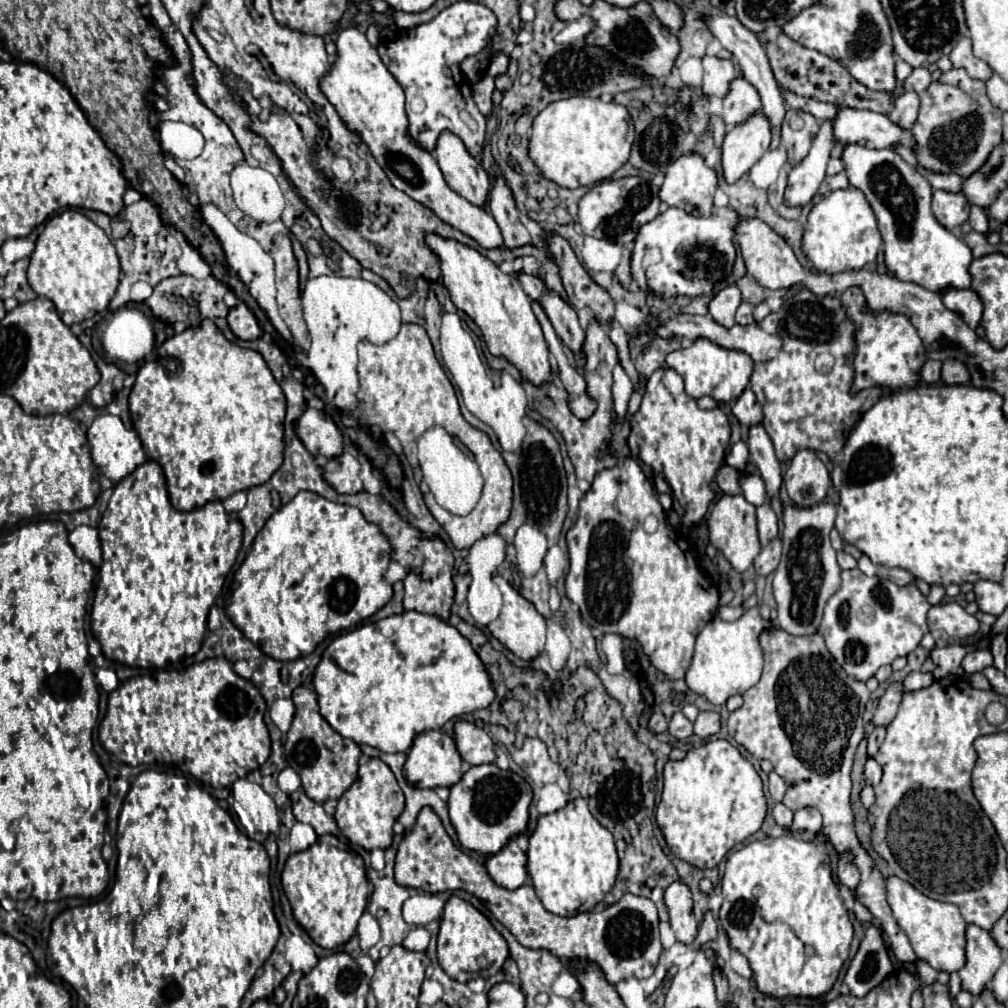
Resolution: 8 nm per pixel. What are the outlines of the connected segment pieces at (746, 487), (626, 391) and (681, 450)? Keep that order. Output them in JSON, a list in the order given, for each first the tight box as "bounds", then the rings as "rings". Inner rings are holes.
[{"bounds":[741,474,767,506],"rings":[[[741,474],[741,490],[747,502],[753,506],[761,506],[767,502],[767,492],[765,492],[765,482],[761,480],[759,474]]]},{"bounds":[613,364,633,422],"rings":[[[617,364],[615,370],[613,370],[613,400],[615,400],[615,420],[621,422],[627,414],[627,402],[629,402],[629,396],[633,392],[633,384],[629,380],[629,376],[625,374],[625,370]]]},{"bounds":[629,368,729,526],"rings":[[[659,368],[647,378],[643,402],[631,416],[629,446],[647,466],[663,474],[673,490],[673,500],[685,510],[681,518],[683,524],[693,526],[705,518],[709,504],[715,498],[711,482],[725,462],[729,436],[729,420],[719,408],[699,408],[697,400],[685,394],[681,376],[671,368]]]}]

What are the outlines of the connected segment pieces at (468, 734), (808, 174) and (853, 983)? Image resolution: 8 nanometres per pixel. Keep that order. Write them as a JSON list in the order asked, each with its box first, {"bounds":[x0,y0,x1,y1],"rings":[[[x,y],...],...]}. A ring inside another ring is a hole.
[{"bounds":[453,720,495,766],"rings":[[[459,720],[453,724],[453,734],[455,734],[457,752],[467,764],[477,766],[477,764],[495,762],[493,740],[483,726],[477,726],[467,720]]]},{"bounds":[783,122,833,208],"rings":[[[823,122],[807,158],[801,160],[799,166],[789,170],[789,182],[787,182],[785,198],[783,198],[785,206],[797,208],[813,200],[815,192],[819,190],[825,178],[825,168],[827,168],[831,148],[833,148],[831,124]]]},{"bounds":[843,926,893,998],"rings":[[[869,926],[855,958],[849,964],[849,970],[843,982],[849,986],[853,996],[863,998],[869,990],[881,984],[891,974],[891,970],[893,970],[893,964],[891,964],[885,940],[881,936],[881,930],[875,926]]]}]

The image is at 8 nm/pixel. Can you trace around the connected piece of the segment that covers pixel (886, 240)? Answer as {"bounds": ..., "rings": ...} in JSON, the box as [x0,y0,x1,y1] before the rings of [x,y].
{"bounds":[843,144,971,292],"rings":[[[847,144],[843,150],[845,172],[851,186],[859,188],[873,208],[885,248],[885,266],[901,282],[915,282],[931,292],[947,288],[963,290],[971,286],[969,246],[953,232],[943,228],[931,212],[933,188],[913,166],[903,162],[893,150],[867,150]]]}

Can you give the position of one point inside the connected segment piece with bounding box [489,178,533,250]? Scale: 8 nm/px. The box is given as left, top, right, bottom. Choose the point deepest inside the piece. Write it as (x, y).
(502, 204)

